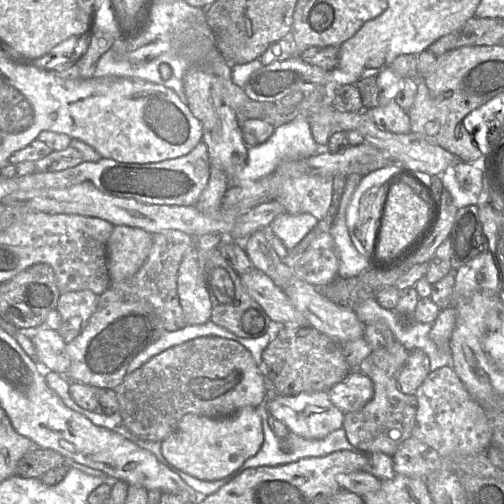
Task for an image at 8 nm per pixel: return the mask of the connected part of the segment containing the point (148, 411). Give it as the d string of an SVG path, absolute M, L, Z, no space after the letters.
M205 336L198 337L191 341L187 341L183 344L174 346L172 348L167 349L166 351L154 356L152 359L143 364L140 368L136 369L130 374L126 374L121 383L115 388L116 396L119 403L119 413L122 417L123 423L126 428L139 437L142 440L160 442L162 443L167 437L169 437L172 433L175 432L177 426L182 419L182 417L186 414L196 414L199 416L205 416L209 418L224 418L229 417L235 414L237 411L246 406L257 407L259 406L266 394L266 387L264 376L260 370L260 366L255 362L251 352L247 350L240 343L223 338L218 336Z

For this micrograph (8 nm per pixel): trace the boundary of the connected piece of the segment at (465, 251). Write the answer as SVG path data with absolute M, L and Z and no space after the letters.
M478 205L459 208L450 231L450 264L453 270L466 264L479 253L488 250Z

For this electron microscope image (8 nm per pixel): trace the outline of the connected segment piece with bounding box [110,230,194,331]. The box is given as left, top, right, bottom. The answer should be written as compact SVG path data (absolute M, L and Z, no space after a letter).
M165 230L152 234L152 246L141 268L129 279L111 282L110 287L145 300L153 307L166 331L180 330L188 324L178 296L178 270L182 259L193 246L194 238L179 230Z

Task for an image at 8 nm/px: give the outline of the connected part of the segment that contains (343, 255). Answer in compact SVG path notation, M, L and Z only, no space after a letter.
M350 174L346 177L346 185L334 222L329 229L333 237L339 259L338 277L358 277L369 269L367 257L354 246L346 224L346 212L352 196L365 175Z

